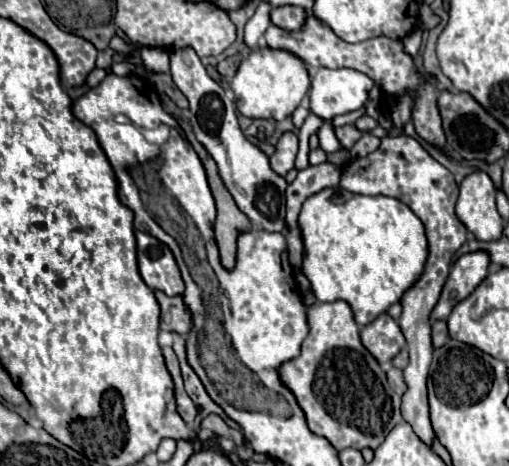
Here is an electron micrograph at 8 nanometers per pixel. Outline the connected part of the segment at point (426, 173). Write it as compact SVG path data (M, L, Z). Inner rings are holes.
M397 135L397 137L383 137L381 145L369 153L367 157L359 159L359 165L345 165L341 171L341 187L349 189L351 193L363 193L363 195L391 195L399 201L403 201L425 225L425 235L429 243L429 255L425 261L425 269L421 277L403 293L401 305L403 313L399 317L399 325L405 333L407 347L411 361L407 369L403 371L407 381L407 391L401 401L403 419L411 423L413 431L423 439L423 443L431 445L433 441L433 429L429 421L429 403L427 403L427 377L429 377L429 365L431 365L431 321L429 315L433 307L437 305L437 299L441 295L441 289L445 285L445 279L449 275L449 265L455 255L455 251L463 245L467 237L465 225L455 215L455 201L459 195L459 187L447 167L437 163L427 149L409 135Z

